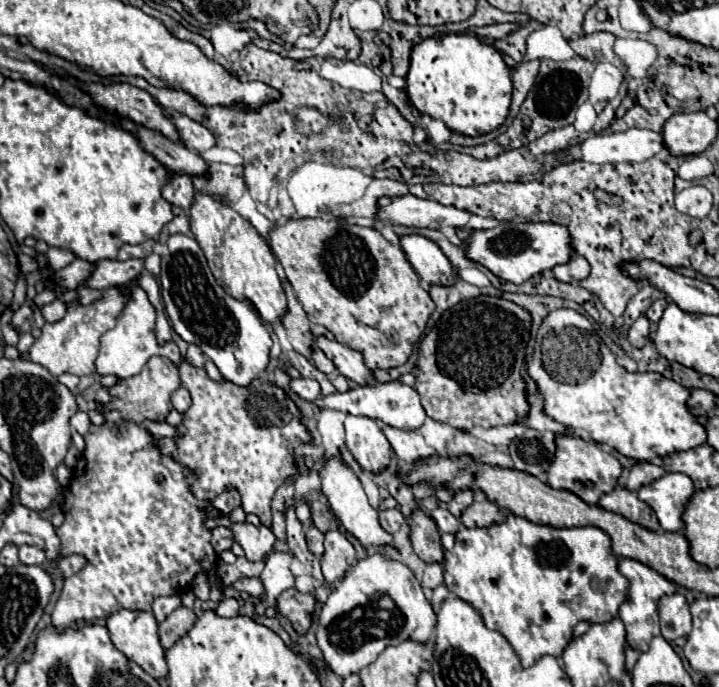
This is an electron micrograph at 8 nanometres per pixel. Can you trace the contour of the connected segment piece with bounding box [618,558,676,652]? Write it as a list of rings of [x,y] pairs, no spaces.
[[[622,558],[618,568],[630,580],[628,598],[620,606],[620,614],[618,616],[622,618],[622,622],[626,626],[626,640],[628,640],[628,644],[636,646],[636,648],[640,648],[644,652],[644,650],[648,650],[650,640],[660,634],[660,628],[658,628],[658,610],[656,610],[658,600],[664,594],[674,594],[676,586],[674,586],[674,582],[670,582],[668,578],[664,578],[662,574],[658,574],[650,566],[642,564],[638,560],[632,560],[632,558]]]

